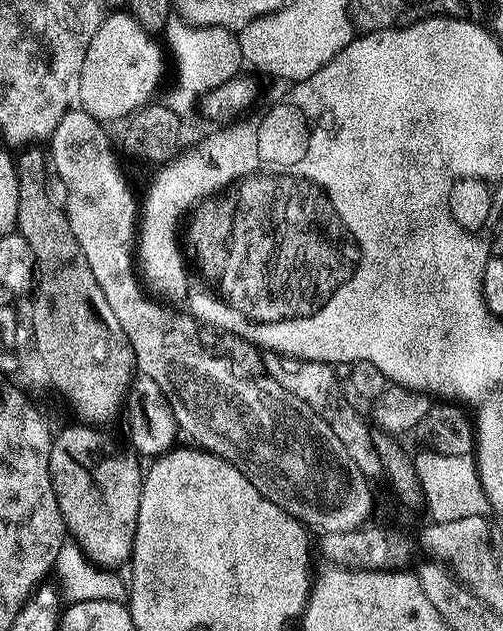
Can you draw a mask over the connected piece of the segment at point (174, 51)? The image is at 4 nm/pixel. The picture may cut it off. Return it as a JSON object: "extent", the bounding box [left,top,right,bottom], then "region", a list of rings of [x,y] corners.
{"extent":[165,18,245,112],"region":[[[176,18],[165,25],[165,30],[170,68],[178,73],[168,97],[168,105],[174,110],[187,112],[193,106],[195,109],[202,95],[235,77],[245,65],[242,41],[227,27],[194,26],[185,19]]]}

